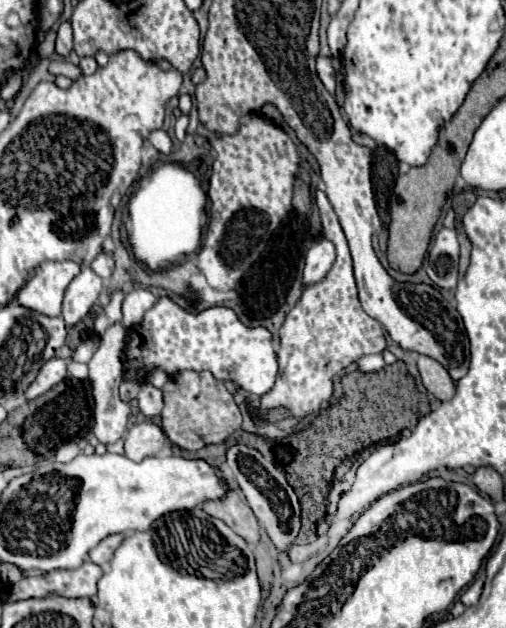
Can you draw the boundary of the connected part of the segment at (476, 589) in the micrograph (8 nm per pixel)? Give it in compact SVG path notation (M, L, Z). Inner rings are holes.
M476 579L476 581L472 581L472 585L460 595L460 601L462 601L466 607L476 605L478 599L480 599L480 593L482 593L482 581Z

